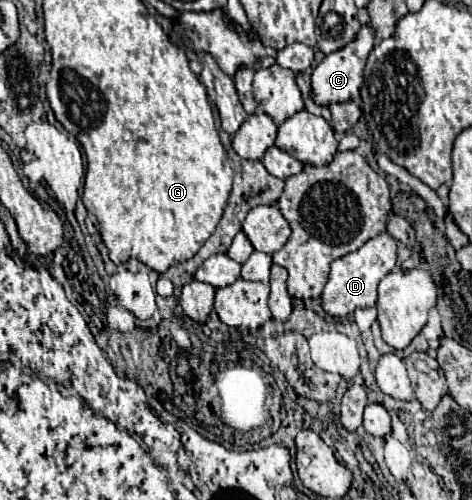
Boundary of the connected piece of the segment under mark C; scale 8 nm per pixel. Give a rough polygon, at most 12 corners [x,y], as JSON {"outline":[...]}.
{"outline":[[375,31],[325,55],[313,69],[313,101],[321,107],[359,101]]}

